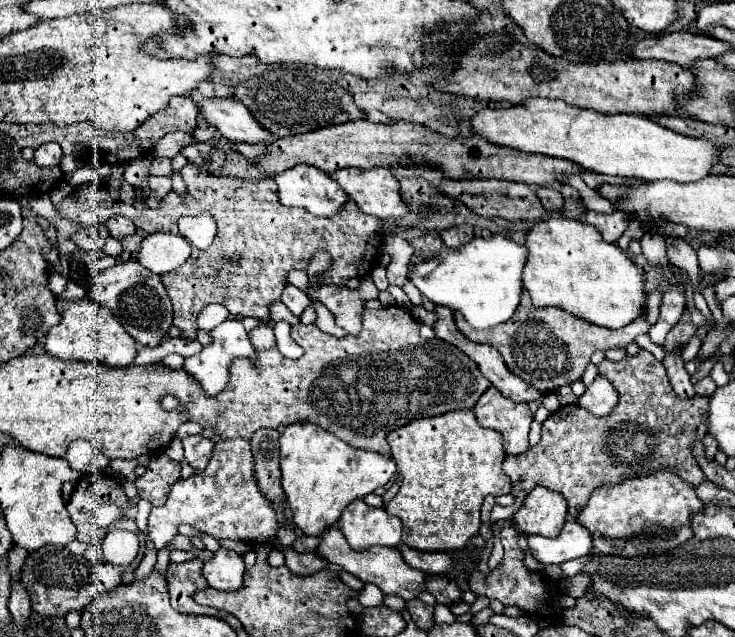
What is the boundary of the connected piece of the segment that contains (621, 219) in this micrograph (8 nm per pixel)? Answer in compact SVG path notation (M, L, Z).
M587 212L587 224L599 228L605 242L617 242L629 224L629 216L625 212L611 212L611 214Z

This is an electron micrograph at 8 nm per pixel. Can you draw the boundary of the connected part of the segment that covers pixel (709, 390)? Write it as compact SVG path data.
M710 376L703 378L694 384L695 393L699 396L711 396L716 390L716 384Z

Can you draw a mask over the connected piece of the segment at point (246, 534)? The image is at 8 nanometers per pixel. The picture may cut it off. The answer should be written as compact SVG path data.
M235 438L215 442L207 468L199 474L175 482L167 502L149 512L147 530L153 546L159 550L169 544L169 540L173 540L173 536L177 534L179 524L191 524L217 540L233 538L261 544L275 538L279 522L275 510L271 508L271 502L267 502L259 486L255 484L253 456L247 440Z

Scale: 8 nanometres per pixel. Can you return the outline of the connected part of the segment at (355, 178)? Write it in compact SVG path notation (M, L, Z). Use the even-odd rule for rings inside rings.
M343 168L331 174L343 190L357 202L357 206L375 218L395 220L403 218L409 208L401 198L399 180L389 168Z

